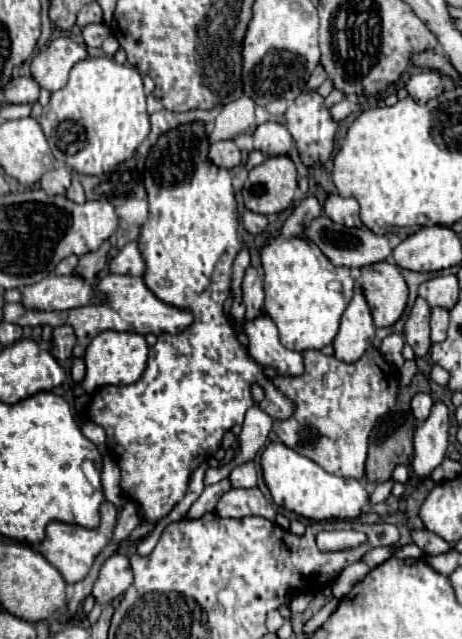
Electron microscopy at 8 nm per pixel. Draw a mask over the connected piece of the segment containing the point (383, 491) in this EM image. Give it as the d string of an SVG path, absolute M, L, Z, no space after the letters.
M387 480L387 482L381 482L381 484L377 484L375 492L371 492L371 504L377 504L377 502L383 502L383 500L387 500L387 498L389 498L389 494L391 494L391 488L393 488L393 484L395 484L395 480Z

